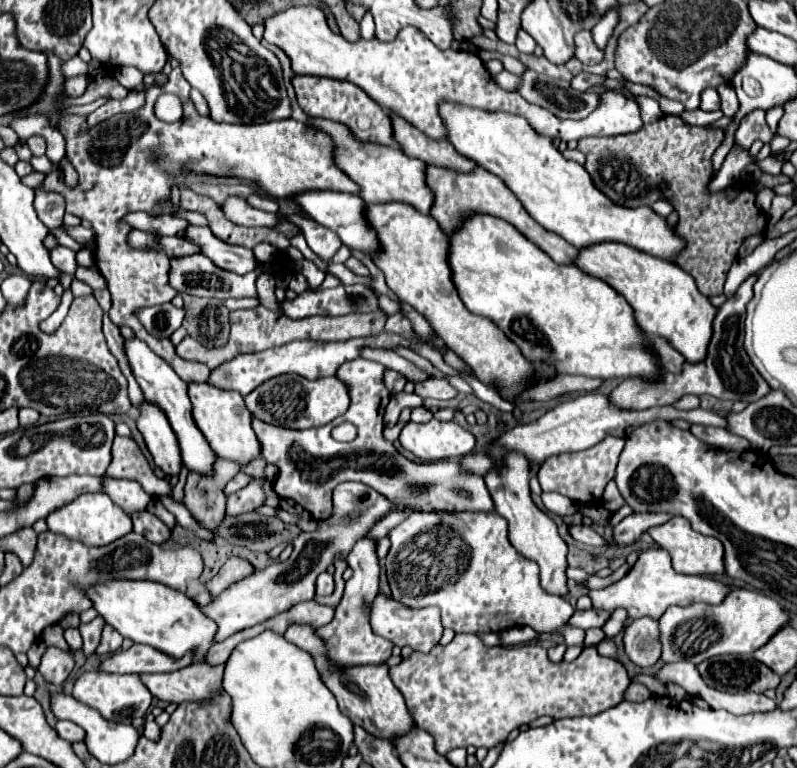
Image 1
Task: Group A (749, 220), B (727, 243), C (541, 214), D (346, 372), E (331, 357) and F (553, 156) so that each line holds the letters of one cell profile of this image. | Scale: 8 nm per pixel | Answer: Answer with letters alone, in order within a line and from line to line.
A B
C F
D
E

